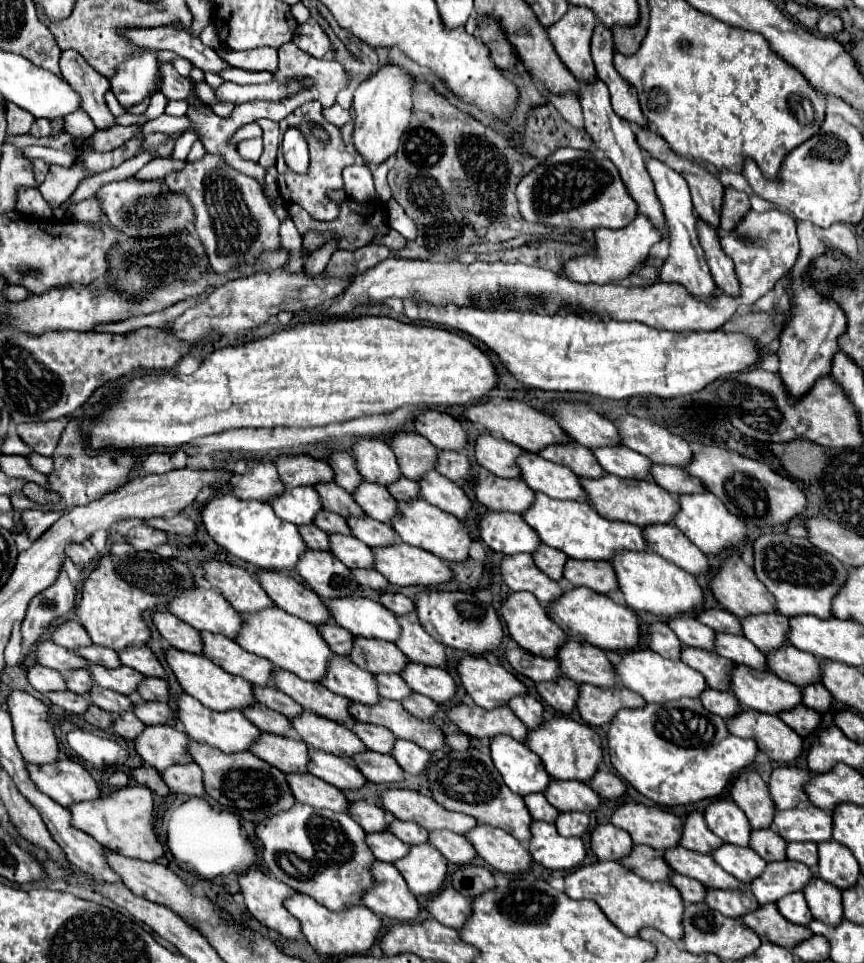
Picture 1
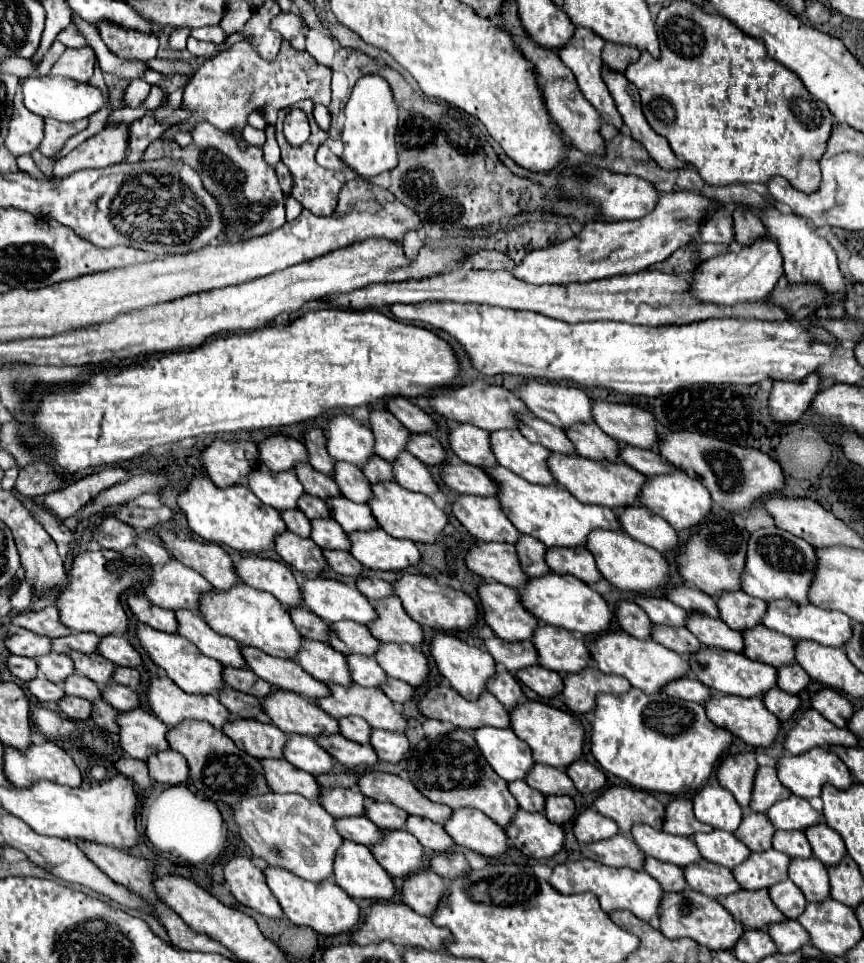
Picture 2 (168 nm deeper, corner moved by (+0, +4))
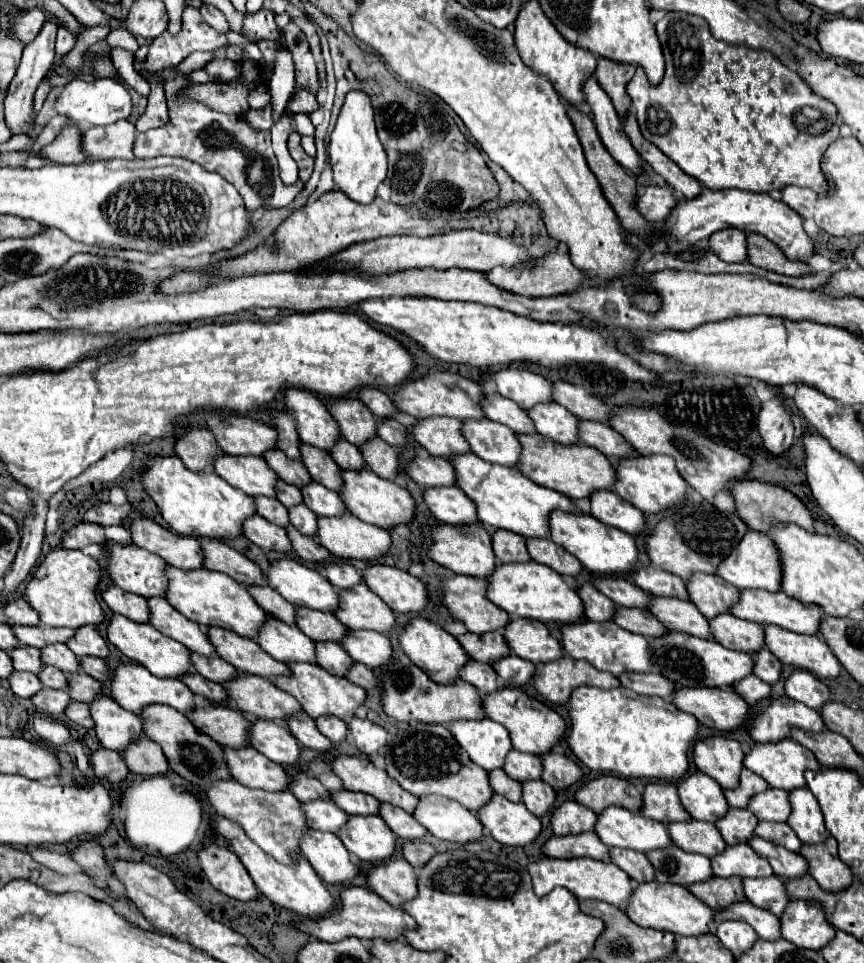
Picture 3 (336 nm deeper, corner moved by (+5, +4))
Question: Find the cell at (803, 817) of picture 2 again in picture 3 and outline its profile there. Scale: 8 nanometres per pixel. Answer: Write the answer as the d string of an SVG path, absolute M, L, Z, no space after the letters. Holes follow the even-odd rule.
M768 788L764 792L754 794L748 802L748 810L758 820L768 820L768 822L786 822L792 812L788 804L788 794L776 788Z

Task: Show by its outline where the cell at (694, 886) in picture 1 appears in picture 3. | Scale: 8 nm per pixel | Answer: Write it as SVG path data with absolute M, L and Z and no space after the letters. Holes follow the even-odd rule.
M610 848L610 860L622 868L634 882L644 882L644 880L654 880L652 868L646 860L644 854L636 850L624 850L624 848Z

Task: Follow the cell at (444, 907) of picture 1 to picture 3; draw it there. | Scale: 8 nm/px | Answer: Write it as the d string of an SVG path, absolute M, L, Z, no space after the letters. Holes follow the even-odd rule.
M392 856L388 862L372 866L366 872L366 884L392 906L402 906L404 900L416 896L414 868L400 856Z

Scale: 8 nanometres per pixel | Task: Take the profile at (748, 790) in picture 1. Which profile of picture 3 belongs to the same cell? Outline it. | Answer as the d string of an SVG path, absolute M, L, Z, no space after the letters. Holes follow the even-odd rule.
M712 736L694 742L692 760L700 772L712 776L722 788L732 788L738 782L744 752L736 740Z

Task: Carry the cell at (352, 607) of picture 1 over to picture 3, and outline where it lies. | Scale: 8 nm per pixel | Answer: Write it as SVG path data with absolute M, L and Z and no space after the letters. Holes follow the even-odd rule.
M292 558L272 560L270 568L264 570L264 578L270 584L270 588L274 588L282 598L286 598L294 606L316 608L316 610L322 610L322 612L334 612L334 608L338 608L336 588L332 588L332 584L328 584L328 580L324 580L322 574L302 566L300 562L296 562Z

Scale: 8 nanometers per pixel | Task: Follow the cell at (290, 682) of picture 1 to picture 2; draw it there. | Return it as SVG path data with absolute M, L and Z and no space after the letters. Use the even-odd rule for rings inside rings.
M243 648L243 656L247 660L247 666L265 682L287 690L287 692L295 692L301 694L309 700L317 700L317 698L325 698L329 696L329 688L315 680L313 676L309 676L303 668L299 668L297 662L293 660L281 660L275 656L269 656L257 648Z

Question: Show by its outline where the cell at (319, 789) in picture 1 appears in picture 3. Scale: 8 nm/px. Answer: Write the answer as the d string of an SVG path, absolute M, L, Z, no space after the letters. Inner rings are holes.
M224 748L224 760L230 770L230 776L248 786L248 788L260 788L268 792L286 790L288 788L288 776L280 764L272 764L266 756L260 756L260 752L252 752L252 748Z

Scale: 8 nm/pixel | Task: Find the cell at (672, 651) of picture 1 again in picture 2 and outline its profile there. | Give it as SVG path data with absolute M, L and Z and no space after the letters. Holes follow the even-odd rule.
M619 602L615 620L631 636L641 638L641 640L651 640L653 622L649 620L647 612L641 606L637 606L635 602Z

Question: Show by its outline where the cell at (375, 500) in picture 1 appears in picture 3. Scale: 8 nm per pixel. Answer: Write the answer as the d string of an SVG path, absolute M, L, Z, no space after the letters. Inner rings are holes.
M300 444L300 456L302 464L308 468L314 482L326 486L328 490L340 492L342 480L340 480L340 468L336 462L330 460L328 452L322 448L314 448L310 444Z

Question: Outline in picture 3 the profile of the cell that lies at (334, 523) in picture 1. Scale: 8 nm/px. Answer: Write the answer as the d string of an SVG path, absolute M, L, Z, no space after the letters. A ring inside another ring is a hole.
M278 480L278 482L276 482L276 498L278 498L286 508L302 502L300 488L298 488L298 486L292 486L292 484L286 484L284 480Z

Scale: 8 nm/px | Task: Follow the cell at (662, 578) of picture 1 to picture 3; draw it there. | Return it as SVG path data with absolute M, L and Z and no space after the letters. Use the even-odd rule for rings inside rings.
M552 512L550 516L550 538L562 546L566 552L574 554L582 566L586 566L590 572L600 576L610 576L618 572L628 572L638 558L636 542L630 534L626 534L620 528L612 528L600 520L596 520L590 514L580 512Z

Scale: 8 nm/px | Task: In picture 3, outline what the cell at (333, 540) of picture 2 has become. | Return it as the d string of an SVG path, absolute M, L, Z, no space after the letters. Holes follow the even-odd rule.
M296 504L294 508L288 508L288 516L290 516L290 524L296 530L300 530L304 536L316 536L316 516L304 504Z

